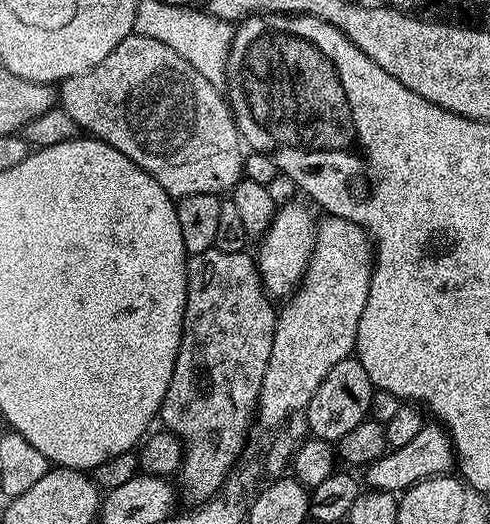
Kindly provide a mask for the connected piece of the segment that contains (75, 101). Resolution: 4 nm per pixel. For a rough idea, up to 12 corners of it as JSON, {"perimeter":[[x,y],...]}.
{"perimeter":[[138,33],[60,82],[78,130],[174,199],[225,195],[226,94]]}

